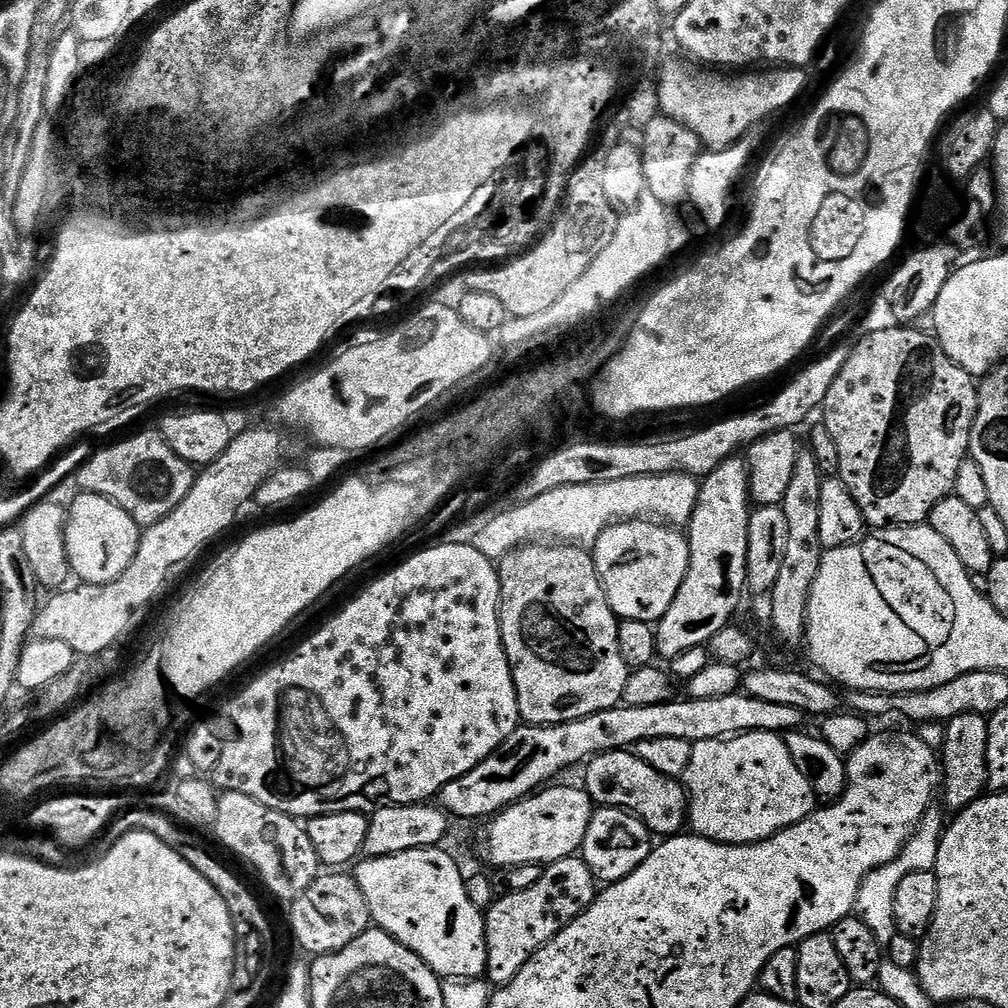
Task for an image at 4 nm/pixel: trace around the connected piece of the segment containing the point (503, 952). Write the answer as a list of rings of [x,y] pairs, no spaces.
[[[579,855],[567,856],[547,865],[541,871],[538,882],[534,886],[526,886],[526,890],[505,892],[499,898],[493,899],[492,905],[484,916],[484,970],[489,985],[499,986],[508,984],[530,962],[530,958],[542,946],[546,946],[558,933],[574,918],[578,918],[595,902],[598,891],[598,881],[594,873],[586,866],[586,862]]]

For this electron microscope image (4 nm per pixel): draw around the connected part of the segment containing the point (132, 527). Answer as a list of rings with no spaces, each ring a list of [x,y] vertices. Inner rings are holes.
[[[80,492],[77,497],[72,505],[70,503],[67,505],[64,522],[64,541],[68,551],[68,567],[71,575],[77,581],[86,584],[114,582],[114,578],[118,578],[118,574],[122,574],[122,570],[126,570],[126,566],[130,566],[130,562],[134,562],[134,554],[138,550],[142,531],[141,525],[136,524],[134,518],[130,518],[130,514],[126,514],[126,510],[122,510],[122,506],[110,502],[105,496]]]

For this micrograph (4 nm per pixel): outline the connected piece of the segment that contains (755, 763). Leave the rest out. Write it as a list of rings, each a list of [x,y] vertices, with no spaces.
[[[727,739],[712,740],[706,742],[698,742],[692,745],[692,753],[690,754],[690,766],[686,766],[682,777],[682,785],[684,787],[688,800],[688,818],[687,823],[692,824],[691,831],[697,836],[713,840],[719,844],[760,844],[766,838],[770,838],[774,834],[778,834],[783,828],[794,826],[798,822],[802,822],[811,812],[815,812],[818,807],[818,801],[815,794],[810,790],[810,782],[806,782],[806,777],[798,771],[798,766],[790,763],[787,755],[780,756],[728,756]]]

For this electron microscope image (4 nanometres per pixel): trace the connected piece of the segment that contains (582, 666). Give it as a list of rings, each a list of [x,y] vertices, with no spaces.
[[[529,542],[524,547],[517,548],[515,552],[507,552],[503,560],[499,561],[498,571],[500,573],[500,633],[504,643],[504,653],[512,671],[521,721],[528,726],[565,724],[571,720],[581,720],[607,708],[617,707],[621,703],[623,687],[626,686],[630,669],[619,653],[618,634],[621,621],[612,613],[612,608],[604,597],[604,587],[600,584],[596,568],[592,565],[591,555],[580,546],[561,546],[556,542]]]

